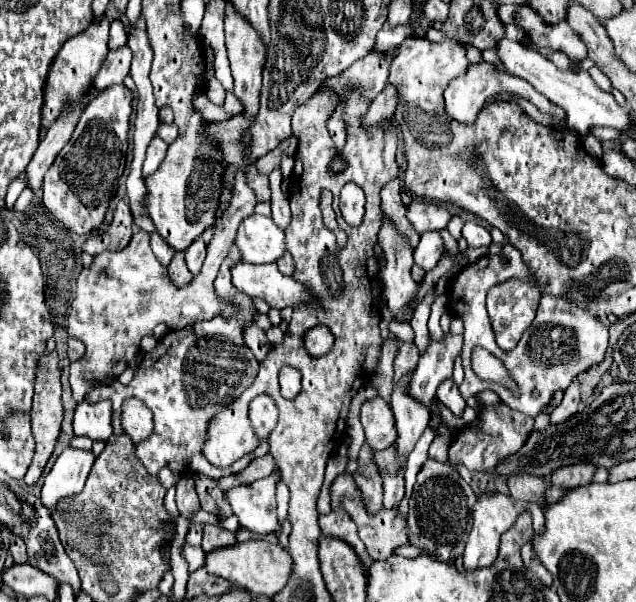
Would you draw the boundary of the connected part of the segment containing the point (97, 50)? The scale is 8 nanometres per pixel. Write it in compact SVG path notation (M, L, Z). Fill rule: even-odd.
M101 17L101 19L95 19L89 25L89 29L71 37L63 45L63 49L51 63L47 83L45 83L45 103L43 103L43 113L41 113L41 125L45 125L45 129L51 127L51 121L55 121L55 117L59 115L59 109L63 109L63 103L79 101L79 97L83 97L83 95L87 95L87 91L91 91L91 81L93 81L95 73L101 69L101 65L109 53L107 39L109 39L109 19Z

